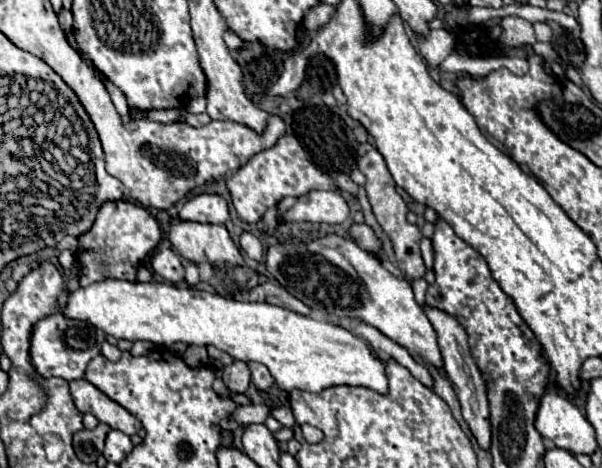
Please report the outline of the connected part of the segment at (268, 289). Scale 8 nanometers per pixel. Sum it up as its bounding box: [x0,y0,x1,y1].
[249,282,311,316]

